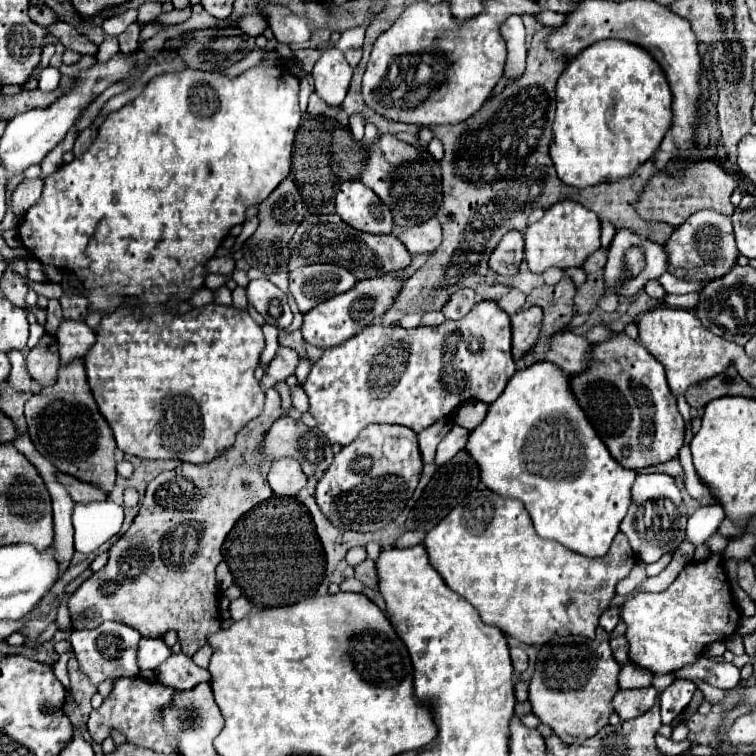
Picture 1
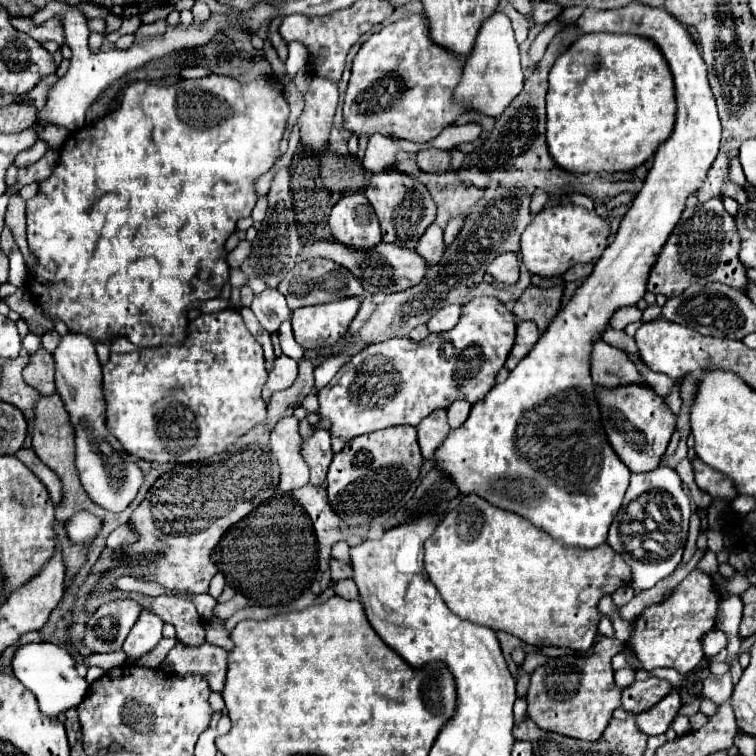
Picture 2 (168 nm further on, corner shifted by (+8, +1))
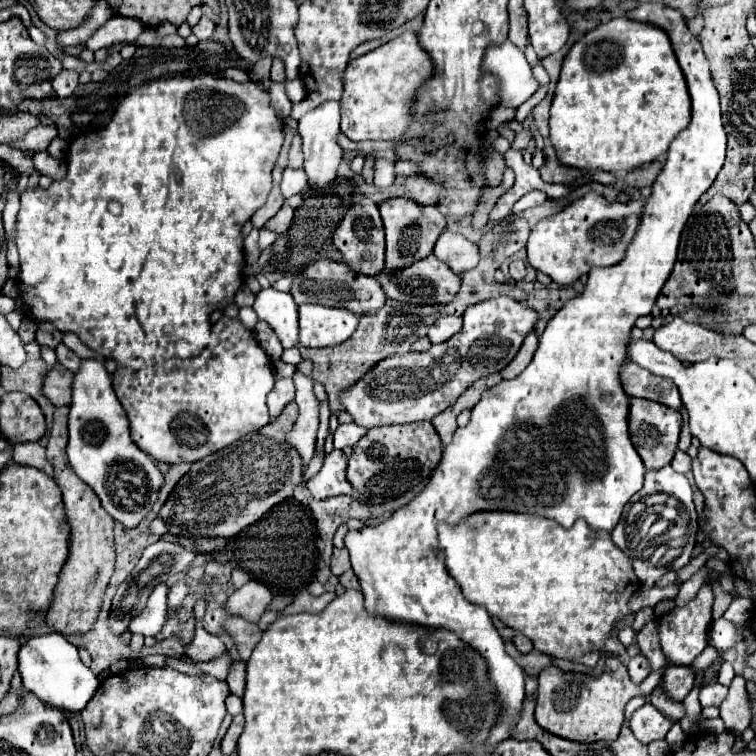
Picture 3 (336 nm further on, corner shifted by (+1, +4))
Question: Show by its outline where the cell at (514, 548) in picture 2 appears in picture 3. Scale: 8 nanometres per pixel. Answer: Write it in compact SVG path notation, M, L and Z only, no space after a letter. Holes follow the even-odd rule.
M485 510L465 516L455 526L441 526L439 548L445 556L447 572L459 582L463 596L471 604L483 606L505 626L525 634L535 650L557 658L577 660L587 666L597 664L599 652L625 654L625 646L611 635L611 628L629 612L627 602L641 584L637 582L629 558L613 544L609 534L589 530L585 522L575 522L573 528L567 530L549 518L535 514Z

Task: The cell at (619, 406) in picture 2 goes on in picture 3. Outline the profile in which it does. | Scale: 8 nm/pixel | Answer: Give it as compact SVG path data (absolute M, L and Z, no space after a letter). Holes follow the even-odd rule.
M631 398L631 402L629 402L629 434L631 434L631 442L647 470L659 470L671 462L671 458L677 450L679 430L681 430L679 410L661 406L657 402L649 402L645 398Z

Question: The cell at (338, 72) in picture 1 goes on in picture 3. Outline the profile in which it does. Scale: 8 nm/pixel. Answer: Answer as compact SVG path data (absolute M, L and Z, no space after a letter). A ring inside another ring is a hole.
M329 100L329 102L319 104L317 108L307 112L299 120L299 134L303 140L303 154L305 154L303 170L309 178L311 188L315 188L315 190L329 190L329 184L335 180L337 166L343 158L343 150L337 144L337 136L341 132L339 130L339 114L341 114L341 104L337 100Z

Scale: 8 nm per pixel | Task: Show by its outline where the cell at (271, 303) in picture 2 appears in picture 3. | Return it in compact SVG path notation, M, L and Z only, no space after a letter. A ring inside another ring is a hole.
M265 288L255 296L253 310L261 320L265 320L273 328L283 348L291 348L299 344L297 304L293 302L289 292Z

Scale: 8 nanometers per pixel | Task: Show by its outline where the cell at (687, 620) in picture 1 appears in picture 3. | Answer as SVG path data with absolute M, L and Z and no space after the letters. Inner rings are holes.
M703 584L697 596L687 602L683 608L671 608L659 618L659 642L661 642L661 652L665 658L675 664L675 666L691 666L693 660L705 650L709 644L707 640L707 630L711 626L711 606L713 606L713 592L709 584Z

